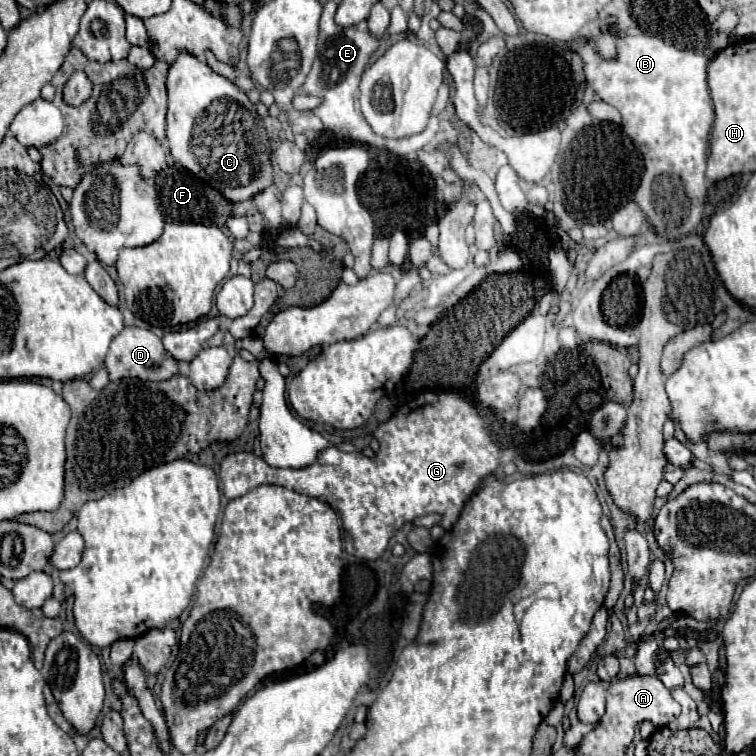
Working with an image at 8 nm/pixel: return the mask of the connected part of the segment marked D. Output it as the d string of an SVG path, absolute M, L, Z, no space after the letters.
M126 327L118 337L112 339L110 353L104 361L110 381L120 381L124 377L138 377L142 381L164 381L178 373L178 363L166 355L162 341L148 329Z

